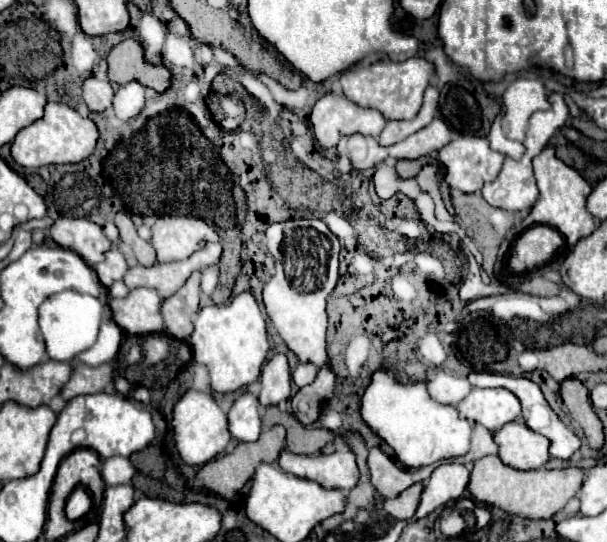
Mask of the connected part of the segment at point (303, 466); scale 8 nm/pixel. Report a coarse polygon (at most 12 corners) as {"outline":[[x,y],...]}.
{"outline":[[282,450],[284,472],[352,490],[360,478],[356,456],[342,450],[300,456]]}

